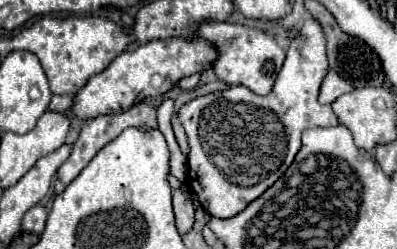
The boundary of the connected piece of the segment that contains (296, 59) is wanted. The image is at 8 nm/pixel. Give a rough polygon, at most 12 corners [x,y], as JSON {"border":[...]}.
{"border":[[322,26],[292,38],[270,94],[246,86],[178,110],[188,186],[236,216],[292,164],[318,102]]}

